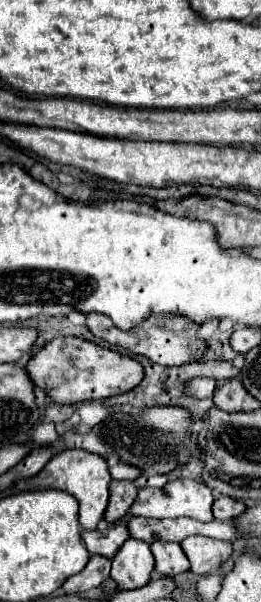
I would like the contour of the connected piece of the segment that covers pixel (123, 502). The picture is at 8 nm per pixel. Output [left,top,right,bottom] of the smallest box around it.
[104,476,168,524]

